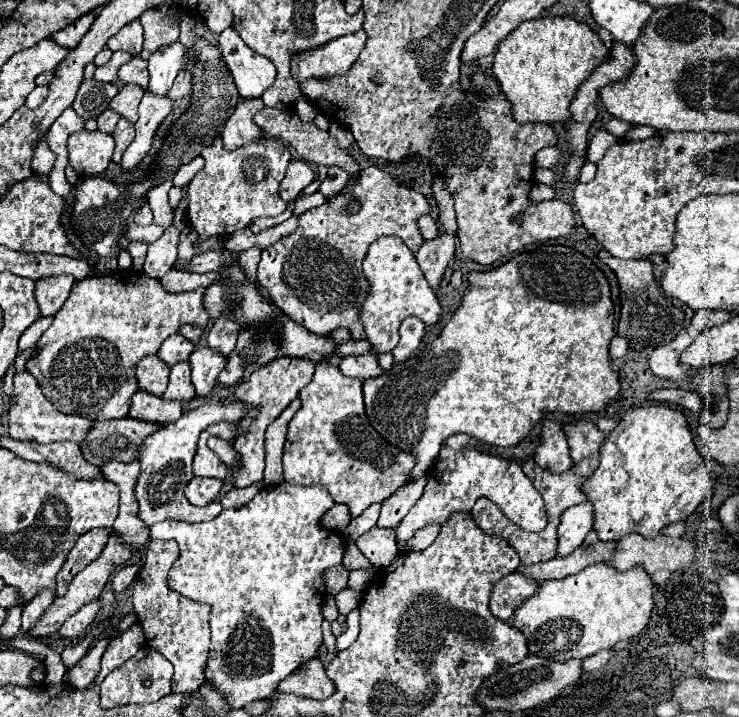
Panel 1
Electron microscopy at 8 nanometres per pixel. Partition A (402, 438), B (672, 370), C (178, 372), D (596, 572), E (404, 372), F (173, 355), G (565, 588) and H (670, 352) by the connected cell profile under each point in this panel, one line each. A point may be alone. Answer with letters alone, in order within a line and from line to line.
A E
B H
C
D G
F

